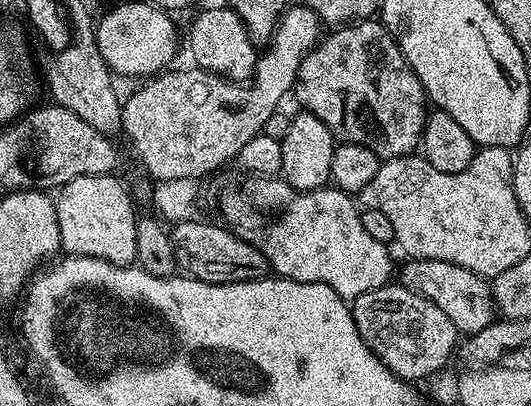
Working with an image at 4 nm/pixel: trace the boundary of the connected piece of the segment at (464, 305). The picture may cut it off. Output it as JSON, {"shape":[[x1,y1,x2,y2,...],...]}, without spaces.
{"shape":[[411,258,405,263,401,270,400,267,398,270,399,285,442,309,454,324,457,333,464,336,477,334,495,319,496,309,491,283,480,274,470,272,461,265,450,264,449,261]]}

